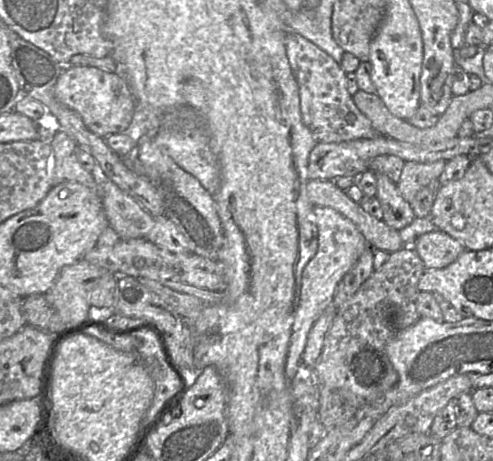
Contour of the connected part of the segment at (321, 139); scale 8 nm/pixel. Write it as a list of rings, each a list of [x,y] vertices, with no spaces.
[[[290,32],[285,39],[286,54],[299,86],[300,110],[304,124],[318,143],[338,143],[379,134],[357,108],[347,90],[347,74],[340,63],[300,34]]]

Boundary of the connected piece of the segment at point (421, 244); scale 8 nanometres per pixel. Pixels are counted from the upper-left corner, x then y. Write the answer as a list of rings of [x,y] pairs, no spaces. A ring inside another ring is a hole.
[[[440,230],[425,233],[412,246],[426,269],[439,269],[453,263],[466,248],[456,239]]]

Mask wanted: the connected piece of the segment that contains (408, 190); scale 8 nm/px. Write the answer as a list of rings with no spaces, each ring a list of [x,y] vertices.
[[[438,160],[432,163],[406,161],[397,189],[401,196],[409,203],[416,194],[432,181],[439,180],[446,161]]]

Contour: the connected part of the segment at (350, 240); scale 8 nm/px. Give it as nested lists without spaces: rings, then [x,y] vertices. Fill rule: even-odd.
[[[314,206],[313,213],[318,233],[317,251],[302,273],[300,301],[294,318],[285,365],[285,376],[289,383],[294,380],[302,365],[302,356],[312,326],[333,302],[338,283],[357,262],[364,250],[370,247],[356,225],[335,209]]]

